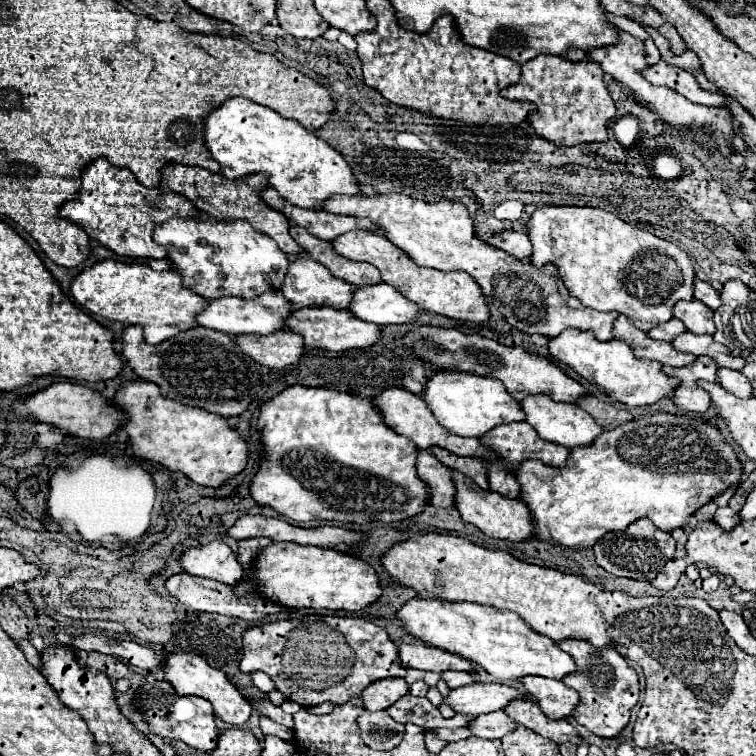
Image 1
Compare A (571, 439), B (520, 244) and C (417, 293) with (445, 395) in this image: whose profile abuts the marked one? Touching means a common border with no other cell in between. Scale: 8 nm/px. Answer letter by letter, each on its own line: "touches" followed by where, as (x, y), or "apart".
A: touches (522, 409)
B: apart
C: apart

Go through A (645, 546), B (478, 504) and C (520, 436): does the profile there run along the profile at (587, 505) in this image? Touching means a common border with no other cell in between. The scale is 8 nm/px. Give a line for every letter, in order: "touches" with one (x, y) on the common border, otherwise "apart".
A: touches (629, 525)
B: touches (531, 514)
C: touches (545, 463)

